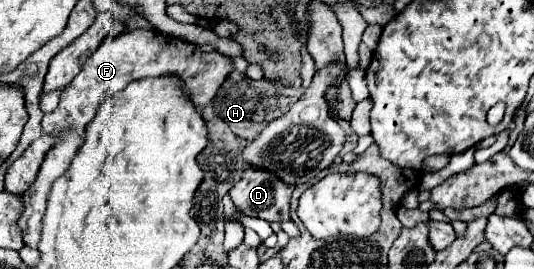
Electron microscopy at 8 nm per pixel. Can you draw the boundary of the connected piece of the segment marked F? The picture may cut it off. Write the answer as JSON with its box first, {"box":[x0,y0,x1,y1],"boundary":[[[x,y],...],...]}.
{"box":[18,29,232,247],"boundary":[[[132,29],[132,31],[124,31],[120,35],[108,37],[82,63],[82,69],[74,77],[72,85],[68,85],[68,89],[64,89],[60,93],[60,105],[56,107],[56,111],[44,115],[44,119],[42,119],[42,131],[52,133],[52,135],[58,133],[58,141],[52,145],[52,149],[44,157],[44,163],[42,163],[34,183],[22,195],[24,211],[18,219],[18,225],[22,229],[24,245],[28,245],[28,247],[38,245],[40,233],[42,233],[42,219],[44,219],[44,211],[46,211],[48,191],[50,191],[52,183],[68,169],[70,161],[78,153],[82,139],[84,139],[86,125],[94,119],[100,103],[106,97],[122,91],[130,81],[136,81],[136,79],[174,75],[174,77],[180,79],[184,95],[190,99],[190,103],[196,109],[202,109],[208,101],[212,101],[212,97],[216,95],[220,85],[224,83],[224,77],[228,77],[230,71],[232,71],[230,57],[226,57],[218,51],[202,53],[198,49],[198,45],[192,45],[188,41],[182,41],[182,39],[176,39],[176,37],[170,37],[170,35],[164,35],[164,33],[154,31],[154,29]]]}

